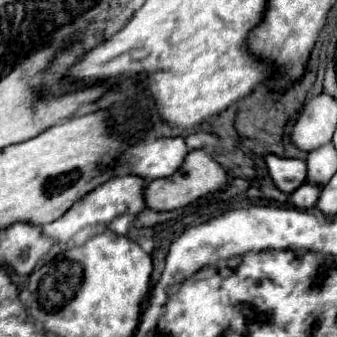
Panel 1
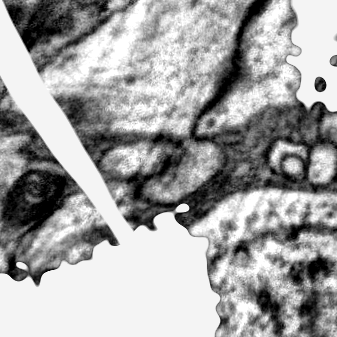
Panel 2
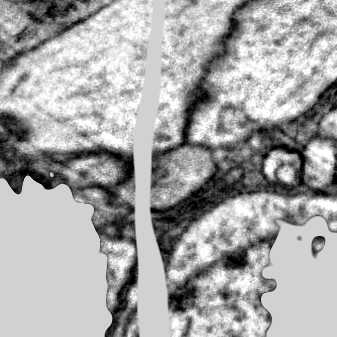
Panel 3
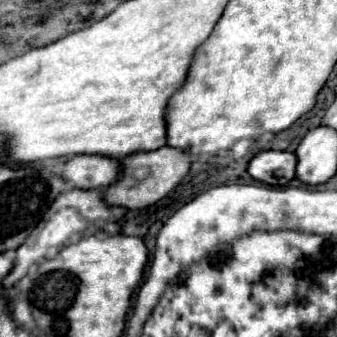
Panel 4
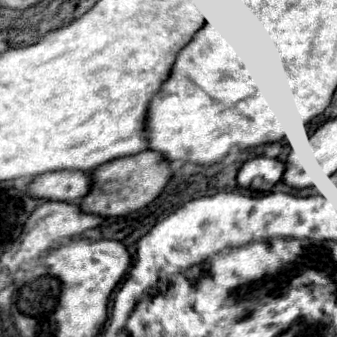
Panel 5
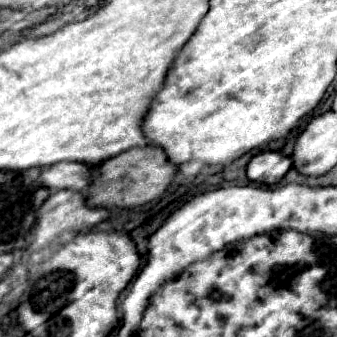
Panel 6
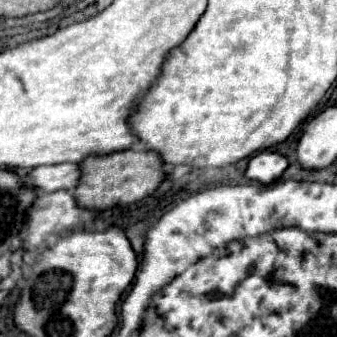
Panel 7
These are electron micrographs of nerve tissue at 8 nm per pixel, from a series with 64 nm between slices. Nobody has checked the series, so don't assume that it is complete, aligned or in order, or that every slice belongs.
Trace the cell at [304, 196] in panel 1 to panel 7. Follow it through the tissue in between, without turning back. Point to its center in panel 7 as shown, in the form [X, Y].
[323, 141]

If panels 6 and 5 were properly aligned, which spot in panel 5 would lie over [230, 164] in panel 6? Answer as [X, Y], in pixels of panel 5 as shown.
[219, 169]

